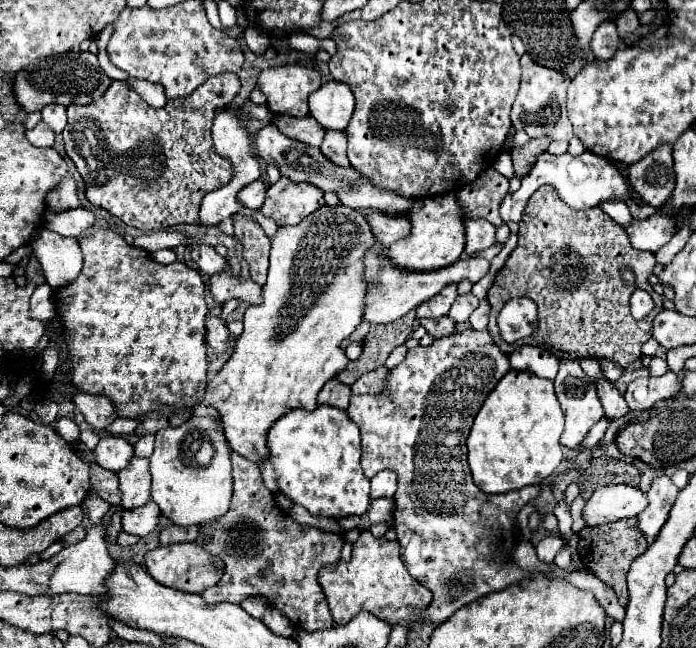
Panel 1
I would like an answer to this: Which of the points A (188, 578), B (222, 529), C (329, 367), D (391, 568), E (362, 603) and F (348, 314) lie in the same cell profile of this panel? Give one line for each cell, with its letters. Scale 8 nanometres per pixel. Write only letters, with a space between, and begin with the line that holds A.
A
B
C F
D E

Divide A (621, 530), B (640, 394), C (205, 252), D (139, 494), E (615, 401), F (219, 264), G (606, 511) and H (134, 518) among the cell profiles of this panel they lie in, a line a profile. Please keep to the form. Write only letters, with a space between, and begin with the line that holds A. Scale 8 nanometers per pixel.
A
B
C F
D
E
G
H

